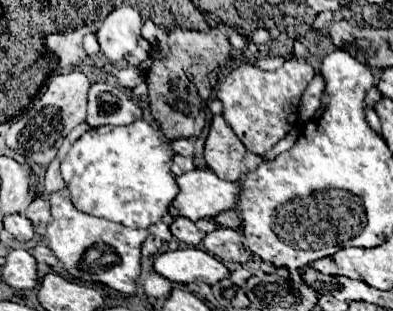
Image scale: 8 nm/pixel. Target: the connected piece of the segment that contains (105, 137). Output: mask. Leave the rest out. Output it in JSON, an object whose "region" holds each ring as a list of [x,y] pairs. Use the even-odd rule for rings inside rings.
{"region":[[[145,120],[129,126],[89,128],[63,158],[61,174],[77,210],[129,228],[149,228],[161,222],[179,192],[171,174],[171,156],[159,132]]]}

